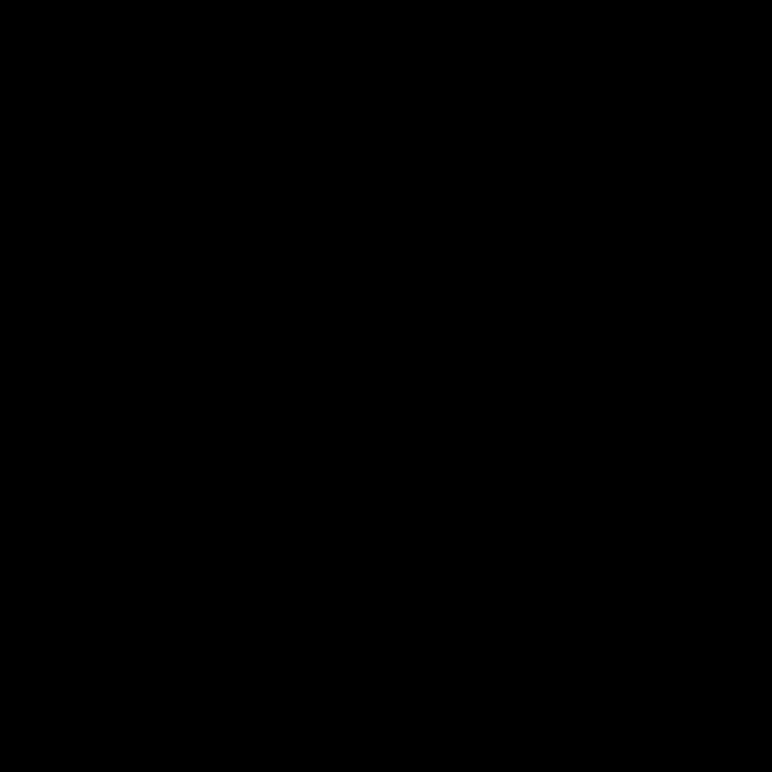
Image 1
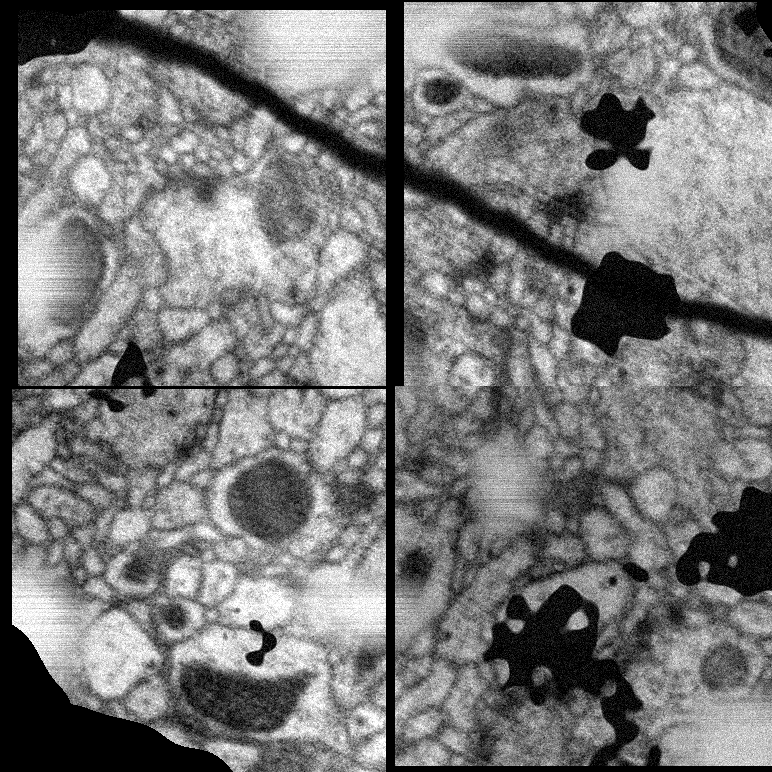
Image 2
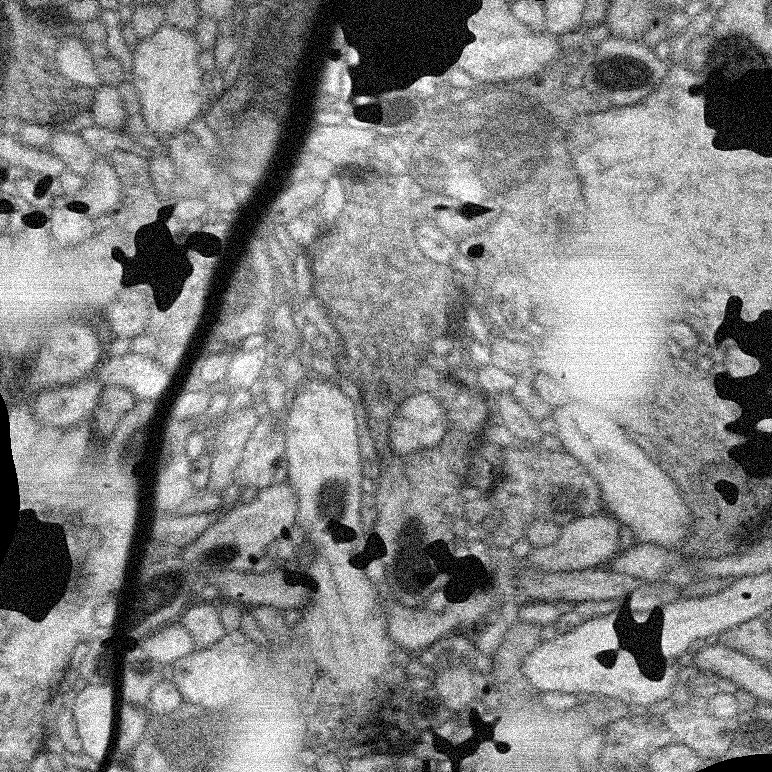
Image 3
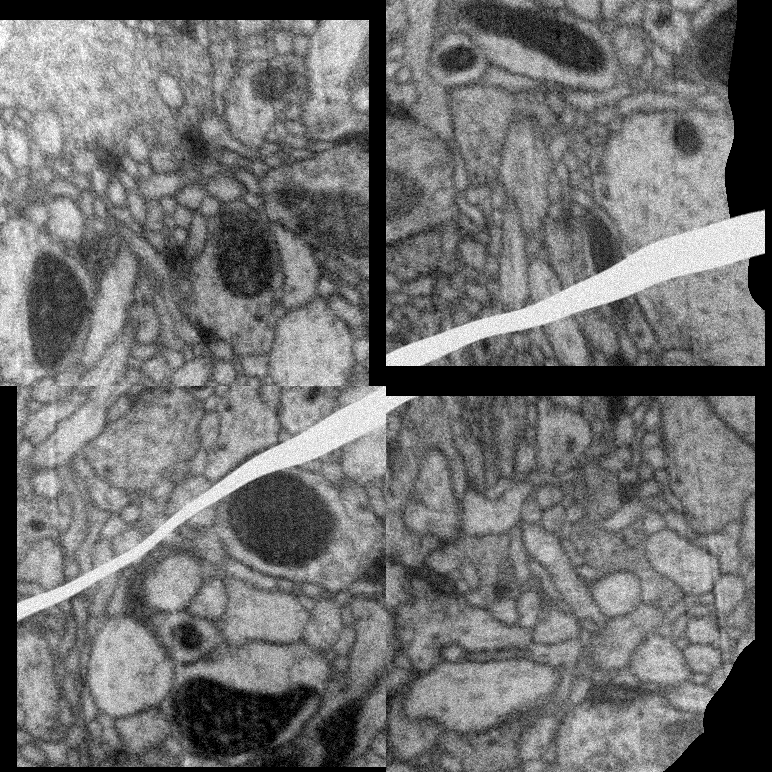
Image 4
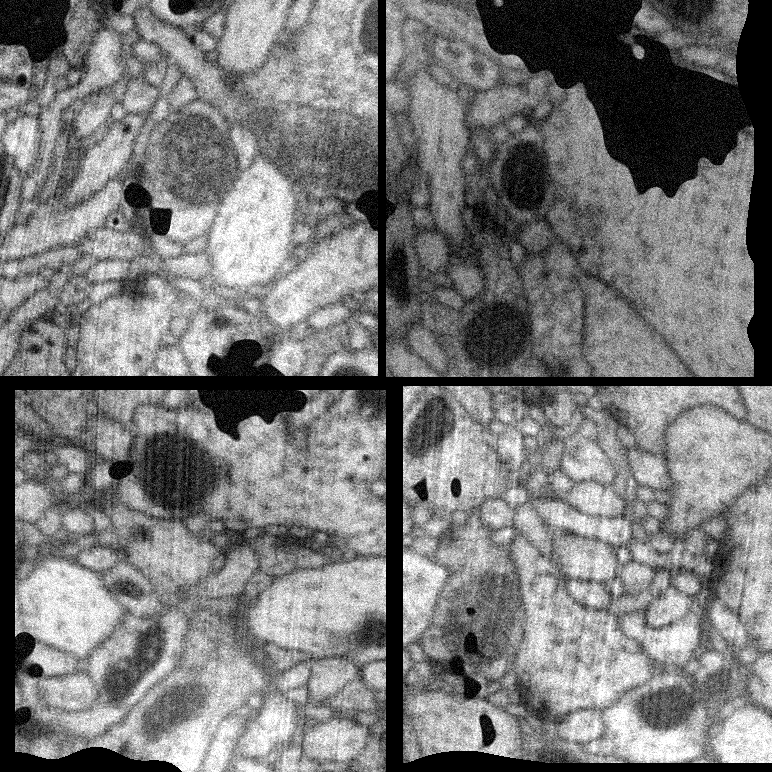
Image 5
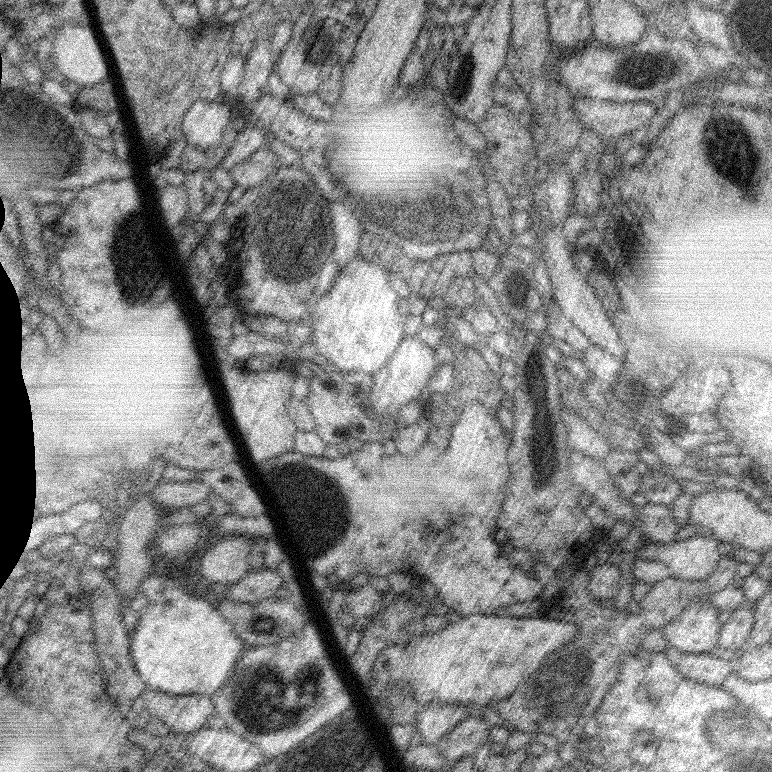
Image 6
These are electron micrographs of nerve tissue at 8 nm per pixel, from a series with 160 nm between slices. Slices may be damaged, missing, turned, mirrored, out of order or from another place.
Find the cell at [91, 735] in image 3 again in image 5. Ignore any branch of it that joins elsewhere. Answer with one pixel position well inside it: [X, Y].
[64, 606]

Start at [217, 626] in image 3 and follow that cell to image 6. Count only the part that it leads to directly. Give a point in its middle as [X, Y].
[261, 585]

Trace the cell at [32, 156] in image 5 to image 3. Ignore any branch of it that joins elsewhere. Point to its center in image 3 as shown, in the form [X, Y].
[72, 227]

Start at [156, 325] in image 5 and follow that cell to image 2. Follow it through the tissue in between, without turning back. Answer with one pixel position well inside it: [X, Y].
[244, 431]

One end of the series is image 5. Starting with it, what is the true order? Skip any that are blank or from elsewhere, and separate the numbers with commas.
5, 6, 4, 2, 3

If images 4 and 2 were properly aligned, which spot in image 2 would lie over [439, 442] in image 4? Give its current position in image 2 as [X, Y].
[459, 352]

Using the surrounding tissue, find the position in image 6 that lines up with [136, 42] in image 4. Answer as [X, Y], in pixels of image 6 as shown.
[210, 44]

